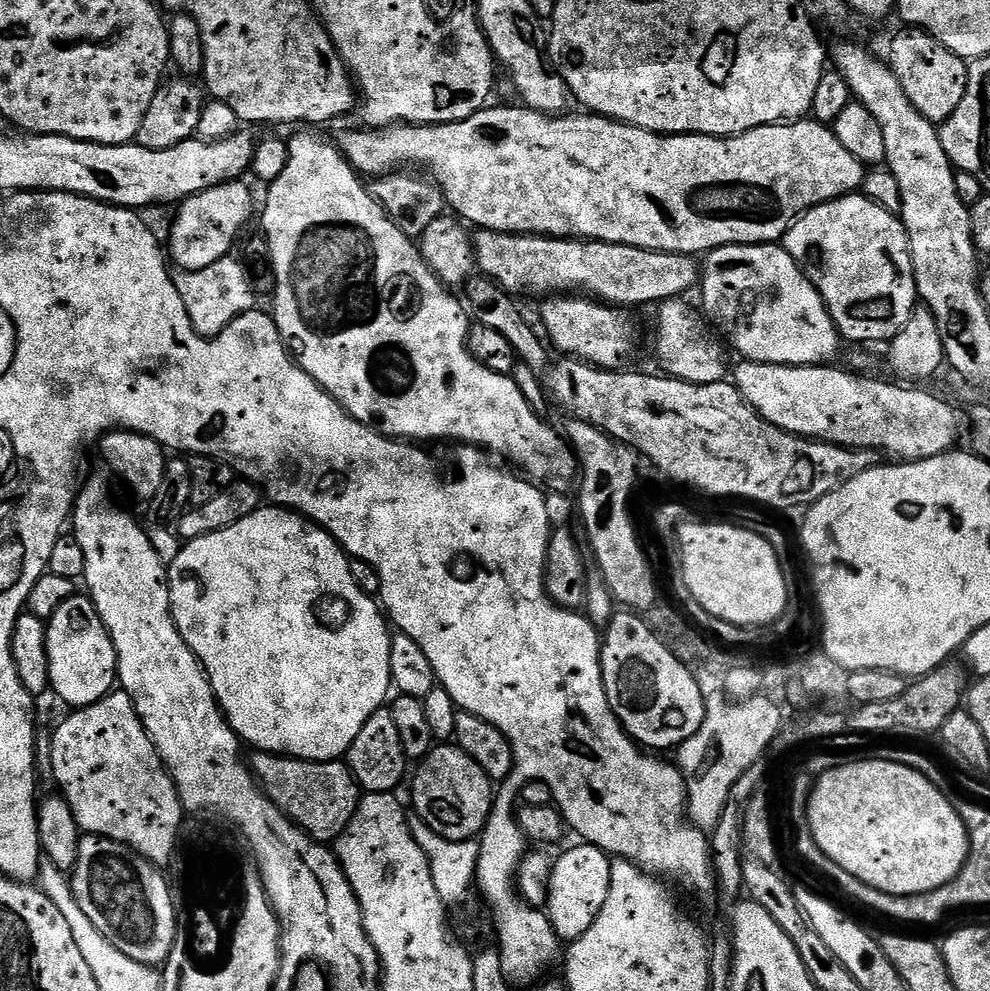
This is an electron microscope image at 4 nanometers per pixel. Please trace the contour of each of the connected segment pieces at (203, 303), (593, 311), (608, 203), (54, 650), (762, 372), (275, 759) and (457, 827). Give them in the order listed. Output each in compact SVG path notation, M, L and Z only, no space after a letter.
M231 255L223 256L214 266L206 266L193 272L177 271L174 276L176 289L186 302L186 314L190 314L192 329L196 335L211 338L222 334L239 316L253 311L257 293L252 291L252 283L239 259Z
M560 294L543 301L540 316L544 319L543 331L552 339L551 347L564 352L565 357L575 358L601 370L616 370L632 352L636 344L636 324L629 313L619 306L609 306L592 298L577 298Z
M485 106L470 118L453 124L402 124L379 130L348 132L341 140L338 140L338 147L348 160L349 166L364 178L390 176L405 166L423 170L440 187L445 205L461 221L469 225L477 224L475 226L477 229L486 232L514 232L533 236L601 240L607 244L638 246L651 252L680 252L683 256L707 254L716 248L724 248L727 244L770 244L779 241L796 221L796 217L804 215L811 208L816 208L827 200L837 200L839 196L853 195L863 185L866 175L866 166L858 162L858 158L854 158L854 154L850 154L850 150L842 146L842 142L838 142L835 131L829 125L811 118L767 124L761 128L743 132L740 136L693 136L648 132L645 128L635 128L629 124L621 124L619 120L608 120L604 116L595 114L568 116L569 114L535 112L533 108L523 106L492 107Z
M84 594L71 596L58 610L54 610L46 623L50 688L71 704L73 709L85 708L109 695L118 680L116 651L112 645L112 635L106 630L91 599Z
M744 360L736 368L734 383L762 419L796 436L806 436L825 444L840 444L843 448L873 448L896 462L934 458L957 447L956 439L960 436L962 416L956 413L954 405L923 392L920 386L887 384L884 380L871 380L873 377L868 374L853 374L832 367L836 366L759 364L753 360Z
M257 751L254 775L267 796L289 820L300 825L313 840L335 842L346 830L360 805L362 789L352 777L347 763L334 760L293 760Z
M444 742L419 761L412 780L412 805L425 822L447 840L470 840L479 837L492 809L494 782L455 743Z

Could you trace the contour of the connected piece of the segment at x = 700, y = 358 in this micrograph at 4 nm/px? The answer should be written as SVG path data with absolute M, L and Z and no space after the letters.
M683 299L663 301L658 308L656 354L667 375L691 384L717 384L725 379L726 364L721 350L704 332L697 316Z

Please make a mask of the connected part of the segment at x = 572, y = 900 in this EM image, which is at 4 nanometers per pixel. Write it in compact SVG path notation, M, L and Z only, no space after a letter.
M577 843L577 848L555 857L552 866L552 876L548 880L548 898L546 911L548 921L554 926L561 941L576 940L598 918L602 906L606 906L606 894L610 890L610 870L612 860L609 853L595 848L592 844Z

